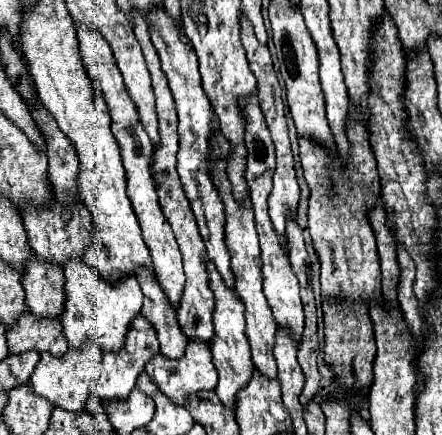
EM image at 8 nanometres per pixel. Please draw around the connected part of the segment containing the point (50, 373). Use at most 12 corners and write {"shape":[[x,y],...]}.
{"shape":[[93,340],[63,356],[41,354],[31,374],[39,396],[85,408],[87,378],[101,364]]}

